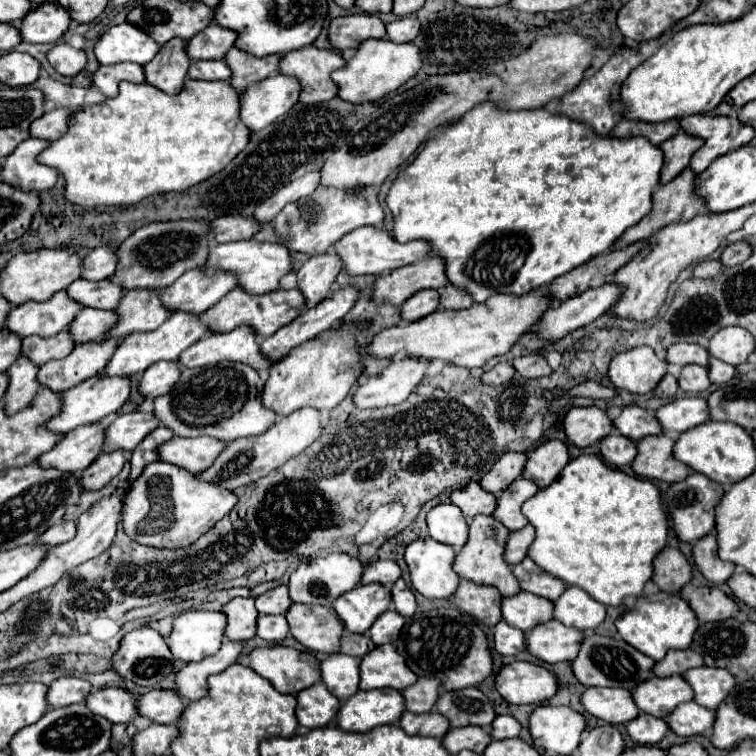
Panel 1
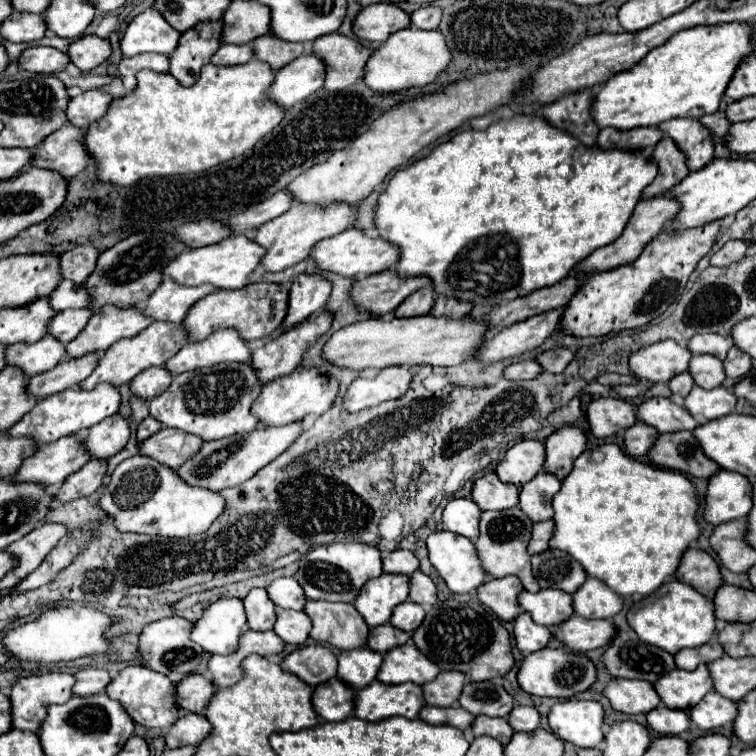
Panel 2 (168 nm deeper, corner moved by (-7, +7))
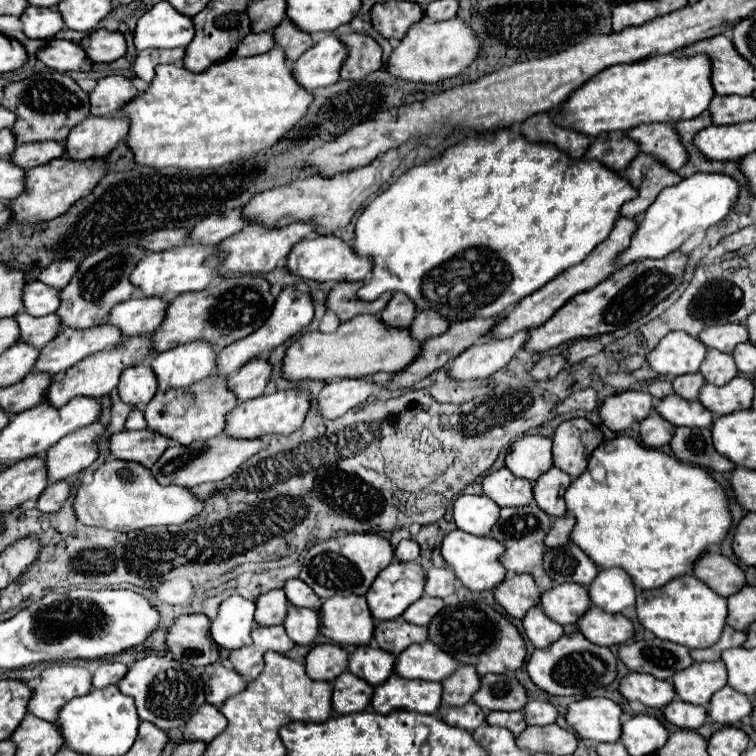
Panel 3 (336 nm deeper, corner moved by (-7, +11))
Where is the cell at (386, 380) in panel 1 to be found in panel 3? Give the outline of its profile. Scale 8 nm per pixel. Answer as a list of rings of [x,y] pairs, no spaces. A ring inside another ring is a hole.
[[[332,380],[326,382],[318,394],[318,412],[320,416],[332,420],[346,414],[350,408],[366,402],[372,390],[380,388],[380,384],[372,380]]]

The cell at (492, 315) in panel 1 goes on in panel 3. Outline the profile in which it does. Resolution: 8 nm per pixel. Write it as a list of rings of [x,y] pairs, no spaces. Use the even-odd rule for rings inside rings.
[[[356,316],[338,326],[336,332],[306,332],[298,336],[284,354],[282,378],[298,380],[322,380],[334,378],[364,378],[378,372],[398,372],[406,368],[420,352],[420,342],[412,340],[408,330],[386,328],[376,316]]]

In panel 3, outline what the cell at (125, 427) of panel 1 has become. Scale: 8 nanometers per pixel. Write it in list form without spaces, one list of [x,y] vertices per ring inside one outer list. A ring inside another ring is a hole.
[[[94,422],[90,426],[84,426],[64,436],[60,444],[54,444],[46,452],[48,484],[72,478],[80,470],[88,468],[98,456],[98,440],[102,432],[104,432],[104,426]]]

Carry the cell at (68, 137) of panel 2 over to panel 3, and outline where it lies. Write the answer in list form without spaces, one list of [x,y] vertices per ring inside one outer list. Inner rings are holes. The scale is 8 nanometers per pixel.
[[[110,116],[110,118],[88,118],[72,128],[66,138],[68,156],[74,160],[88,160],[110,154],[120,140],[128,134],[128,118]]]

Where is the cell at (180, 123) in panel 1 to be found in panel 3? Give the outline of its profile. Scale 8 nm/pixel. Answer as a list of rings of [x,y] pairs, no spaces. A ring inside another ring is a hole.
[[[274,46],[270,52],[252,58],[230,56],[200,74],[176,64],[158,66],[150,88],[128,102],[120,110],[120,116],[130,118],[126,140],[136,164],[188,170],[218,168],[234,160],[250,158],[288,136],[306,116],[312,98],[294,80],[284,50]]]

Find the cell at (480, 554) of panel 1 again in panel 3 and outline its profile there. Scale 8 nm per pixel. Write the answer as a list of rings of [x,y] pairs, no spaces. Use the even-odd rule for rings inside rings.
[[[528,504],[528,506],[522,506],[522,508],[502,508],[500,520],[492,528],[492,534],[490,534],[494,540],[498,540],[498,542],[502,542],[506,546],[506,552],[502,556],[502,564],[506,566],[506,570],[510,574],[524,574],[524,572],[532,574],[542,592],[552,588],[552,580],[544,572],[544,566],[542,566],[544,536],[548,534],[550,526],[552,526],[552,516],[548,516],[536,504]]]

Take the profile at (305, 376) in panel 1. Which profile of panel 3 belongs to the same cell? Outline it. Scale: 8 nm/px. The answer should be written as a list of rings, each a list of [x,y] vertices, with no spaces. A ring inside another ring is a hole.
[[[298,390],[274,392],[274,394],[268,394],[268,396],[252,398],[248,402],[240,402],[232,412],[228,412],[228,416],[226,416],[226,428],[224,428],[222,434],[232,436],[232,438],[240,438],[240,440],[242,438],[244,440],[262,438],[266,434],[288,436],[296,428],[302,426],[308,408],[310,408],[310,396],[308,396],[308,392],[298,394]]]

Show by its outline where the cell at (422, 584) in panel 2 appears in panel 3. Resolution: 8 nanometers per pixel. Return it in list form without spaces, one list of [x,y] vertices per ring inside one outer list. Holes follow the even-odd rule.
[[[432,568],[432,570],[428,570],[426,588],[424,588],[424,592],[428,596],[446,598],[446,596],[454,594],[454,590],[456,590],[456,574],[452,574],[450,568]]]

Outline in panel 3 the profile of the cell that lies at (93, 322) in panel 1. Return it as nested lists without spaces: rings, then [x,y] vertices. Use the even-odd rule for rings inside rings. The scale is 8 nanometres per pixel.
[[[16,314],[18,320],[18,328],[20,328],[20,338],[26,344],[32,344],[34,348],[42,348],[48,344],[48,340],[52,340],[58,332],[60,332],[60,320],[52,314],[52,316],[42,316],[42,318],[34,318],[28,314]]]

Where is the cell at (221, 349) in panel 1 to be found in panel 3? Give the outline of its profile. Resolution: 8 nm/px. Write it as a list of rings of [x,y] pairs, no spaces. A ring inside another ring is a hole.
[[[200,340],[158,354],[156,360],[150,362],[158,380],[158,390],[166,392],[172,388],[184,388],[210,376],[216,358],[216,352],[212,350],[210,344]]]

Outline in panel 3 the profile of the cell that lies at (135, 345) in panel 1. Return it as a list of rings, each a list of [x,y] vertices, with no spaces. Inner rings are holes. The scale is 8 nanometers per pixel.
[[[150,334],[132,336],[124,344],[116,346],[116,348],[108,348],[108,350],[102,350],[102,352],[90,354],[88,358],[84,358],[82,362],[78,362],[70,370],[66,370],[60,378],[56,376],[52,380],[52,384],[48,388],[48,394],[46,394],[48,402],[52,406],[60,408],[62,404],[66,404],[68,400],[72,400],[74,396],[88,396],[88,398],[104,398],[104,396],[108,396],[108,392],[118,386],[120,374],[122,374],[124,368],[148,362],[154,356],[154,352],[150,350],[150,342],[148,340],[150,340]]]

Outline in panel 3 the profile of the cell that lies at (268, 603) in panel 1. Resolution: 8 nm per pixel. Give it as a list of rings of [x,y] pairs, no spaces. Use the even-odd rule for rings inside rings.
[[[292,578],[286,582],[284,592],[288,596],[288,600],[294,606],[304,606],[304,608],[312,608],[312,610],[320,610],[322,600],[312,592],[312,588],[308,588],[308,584],[304,584],[298,578]]]

